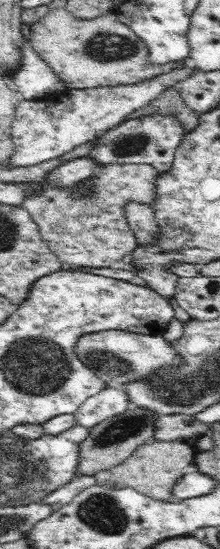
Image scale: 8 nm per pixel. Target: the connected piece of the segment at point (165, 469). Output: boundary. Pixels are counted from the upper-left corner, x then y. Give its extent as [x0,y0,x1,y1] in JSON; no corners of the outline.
[107,440,196,503]

